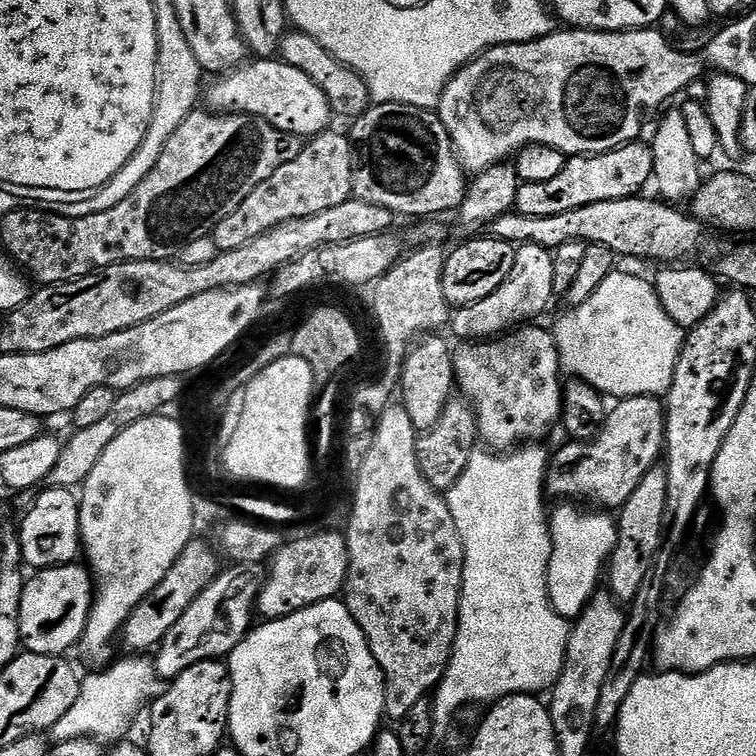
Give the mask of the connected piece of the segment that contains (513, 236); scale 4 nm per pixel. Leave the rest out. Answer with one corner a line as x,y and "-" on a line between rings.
643,195
627,196
621,200
610,202
594,202
590,206
582,206
578,210
566,210
566,214
550,214
550,218
530,218
515,210
507,212
502,218
490,226
491,235
510,244
537,244
549,250
555,250
566,242
583,240
585,244
604,244
617,257
641,256
644,260
666,260
662,262
680,262
683,256
692,256
704,244
705,225
693,218
687,211
679,212
679,207
665,202
663,199
643,200

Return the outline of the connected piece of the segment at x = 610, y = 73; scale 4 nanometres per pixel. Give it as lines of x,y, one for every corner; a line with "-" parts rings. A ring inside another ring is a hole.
553,30
550,35
543,36
540,40
531,40
530,42
522,42
521,44
503,44
497,48
489,48
487,52
483,52
481,56
465,64
463,68
457,72
453,80
448,83
446,90
442,94
438,111
440,121
446,126
446,130
452,136
452,146
456,149
456,155
460,157
465,169
469,173
475,174
486,170
495,164
502,164
513,159
515,153
528,144
545,144
546,146
554,146
558,150
562,150
565,157
571,158
581,154
595,154
597,152
609,152
612,148
620,148
624,144
631,144
637,139
636,136
643,130
644,124
640,120
644,120
648,116
648,112
652,112
659,106
660,100
668,100
672,96
672,91
676,88
676,72
672,68
676,68
680,64
680,68
684,72
688,72
692,68
692,60
688,56
683,56
676,48
668,45
668,40
662,33
656,32
660,30
629,30
627,32
594,32
591,30
-
612,100
628,100
624,104
624,108
612,109
-
632,100
640,100
640,109
635,112
636,104
-
612,119
625,120
625,124
612,124
609,128
592,128
588,132
588,136
576,136
576,132
580,132
586,123
592,124
597,120
600,124
608,124

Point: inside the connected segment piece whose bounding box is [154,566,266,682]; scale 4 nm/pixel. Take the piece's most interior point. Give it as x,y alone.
221,616

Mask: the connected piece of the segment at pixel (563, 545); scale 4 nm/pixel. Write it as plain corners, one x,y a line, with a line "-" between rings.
560,502
550,512
550,531
552,533
552,553
548,563
548,597
554,606
554,610
566,621
575,621
576,617
582,614
582,610
590,602
590,598
601,587
606,576
608,560
616,545
618,535
618,524
612,520
607,511
591,512
591,507
581,506
576,502

